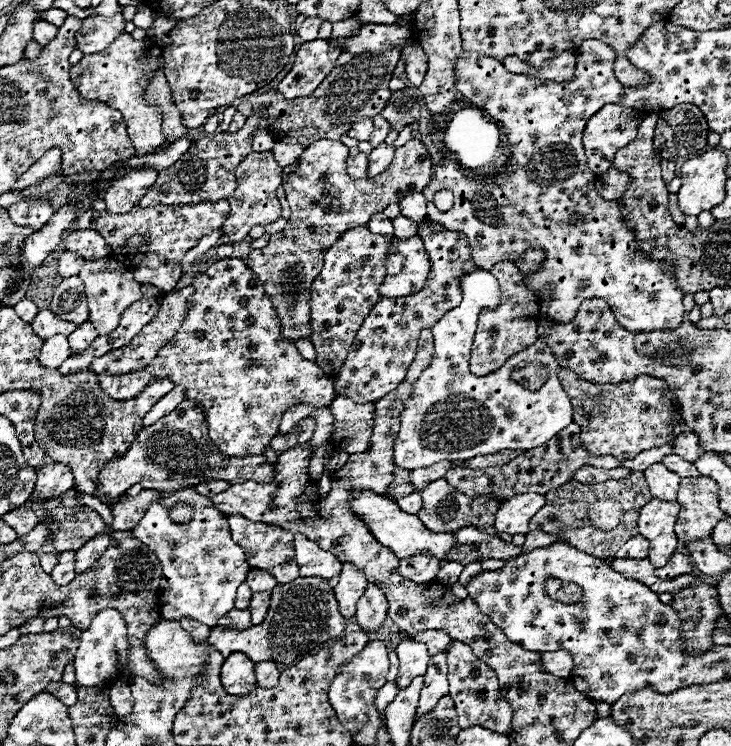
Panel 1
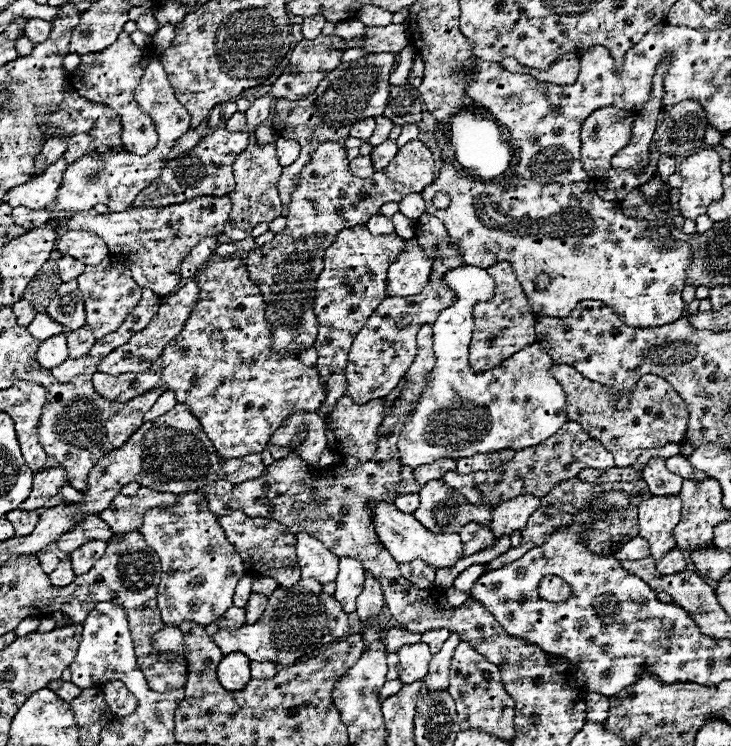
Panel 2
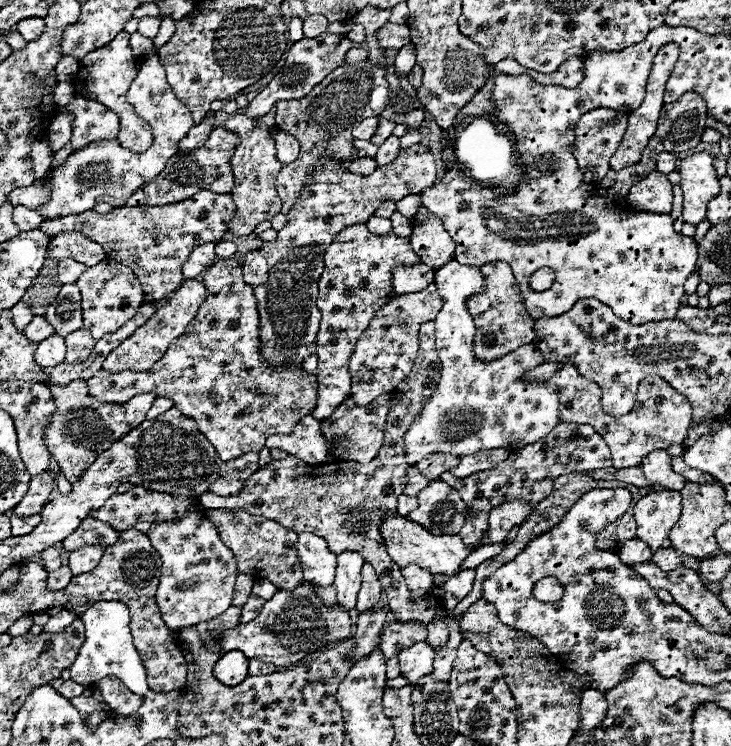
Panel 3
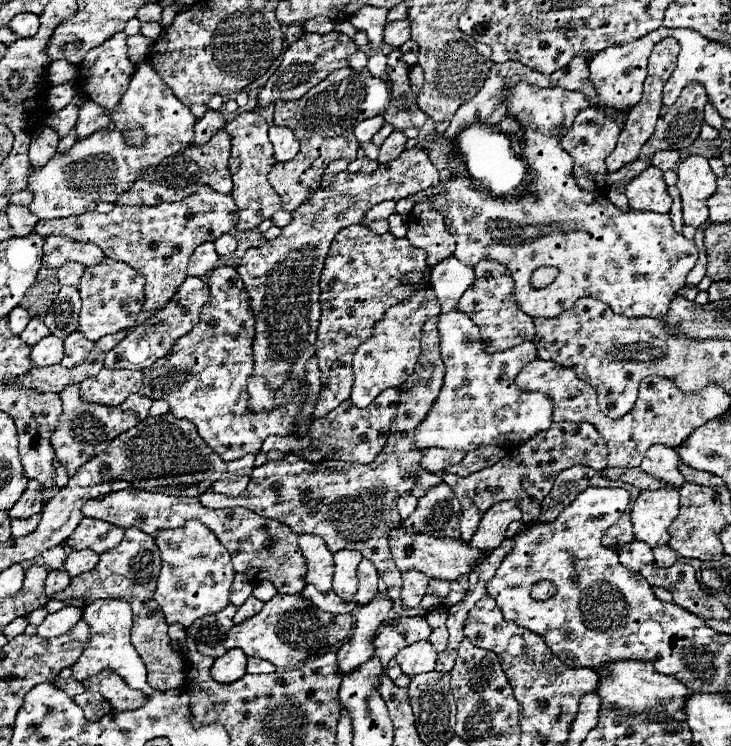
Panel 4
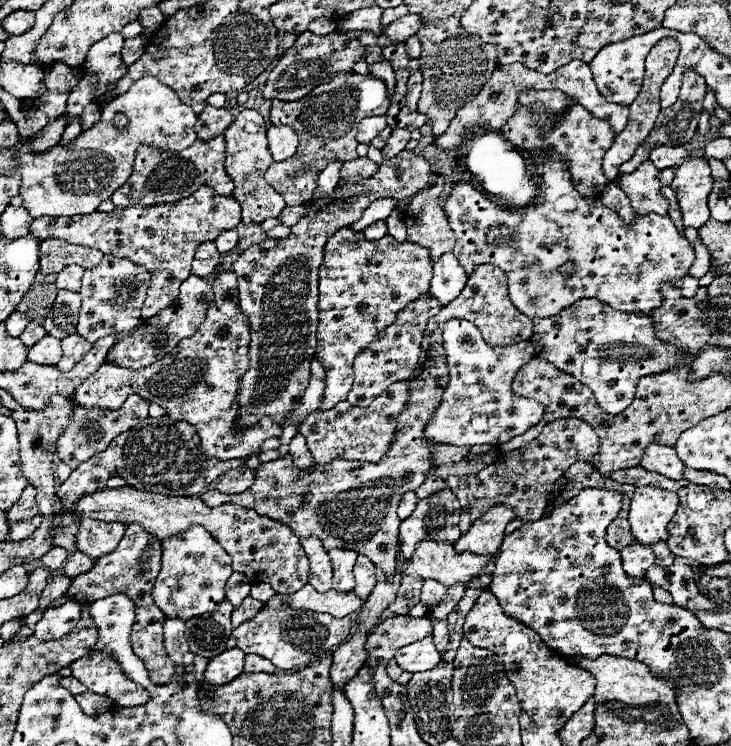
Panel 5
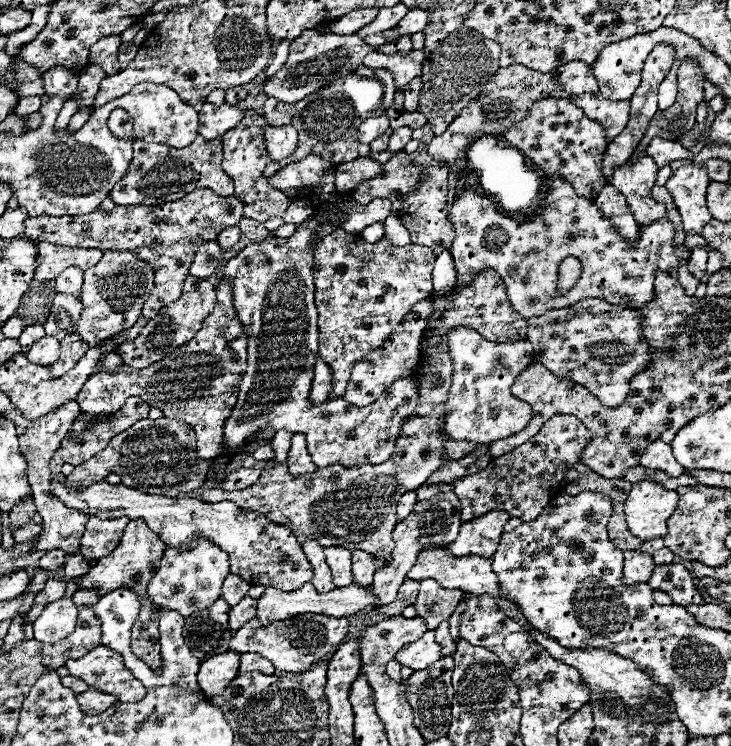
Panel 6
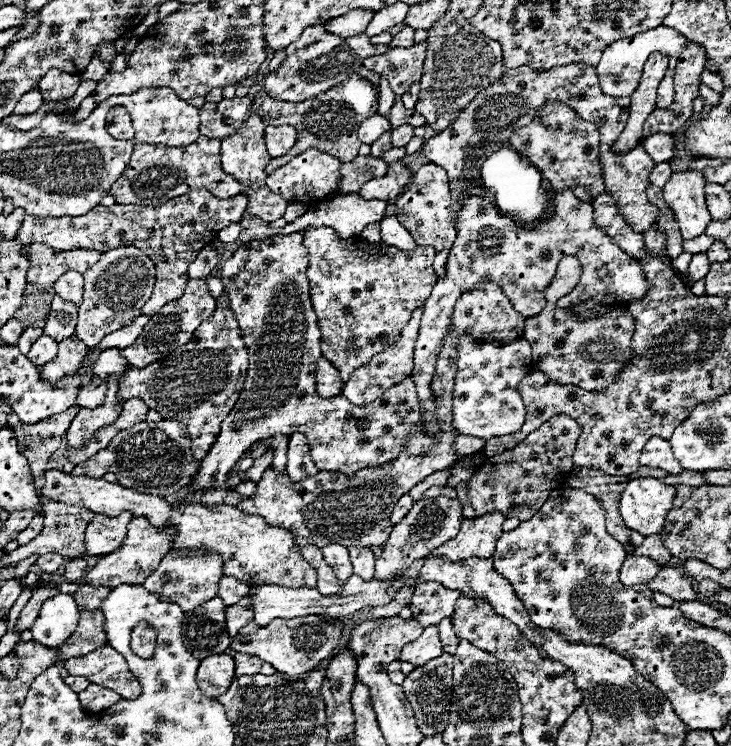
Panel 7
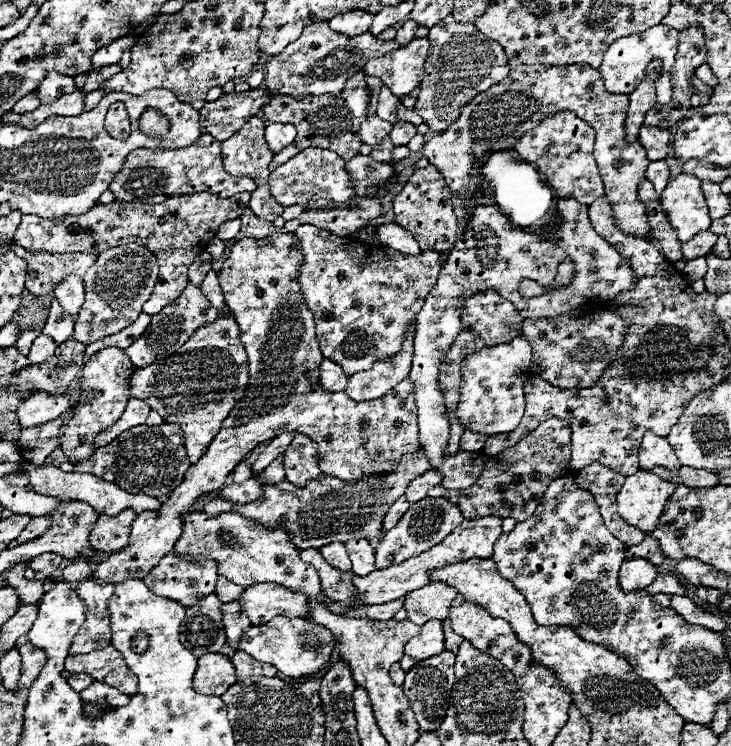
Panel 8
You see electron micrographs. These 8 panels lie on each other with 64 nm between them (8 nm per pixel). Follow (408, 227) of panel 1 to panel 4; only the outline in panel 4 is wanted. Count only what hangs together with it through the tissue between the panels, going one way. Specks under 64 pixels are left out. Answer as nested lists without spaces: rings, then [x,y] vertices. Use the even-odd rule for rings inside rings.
[[[394,212],[388,218],[388,222],[390,222],[390,234],[394,234],[398,238],[406,238],[406,232],[408,232],[408,218],[406,216]]]

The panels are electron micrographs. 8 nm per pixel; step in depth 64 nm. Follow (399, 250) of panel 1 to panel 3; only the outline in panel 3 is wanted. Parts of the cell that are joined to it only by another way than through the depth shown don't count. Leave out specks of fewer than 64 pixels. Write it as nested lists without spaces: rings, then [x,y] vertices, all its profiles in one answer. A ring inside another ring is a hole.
[[[422,262],[412,266],[396,266],[392,270],[392,288],[398,296],[422,292],[434,280],[434,270]]]

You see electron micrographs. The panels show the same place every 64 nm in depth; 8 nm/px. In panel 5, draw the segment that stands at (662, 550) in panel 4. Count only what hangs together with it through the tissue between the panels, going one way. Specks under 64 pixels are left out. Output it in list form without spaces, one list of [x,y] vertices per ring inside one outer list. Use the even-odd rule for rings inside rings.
[[[666,542],[654,544],[652,550],[654,550],[654,554],[656,554],[656,564],[658,564],[658,566],[670,566],[670,564],[674,562],[674,558],[676,558],[676,556],[670,552],[670,548],[668,548]]]

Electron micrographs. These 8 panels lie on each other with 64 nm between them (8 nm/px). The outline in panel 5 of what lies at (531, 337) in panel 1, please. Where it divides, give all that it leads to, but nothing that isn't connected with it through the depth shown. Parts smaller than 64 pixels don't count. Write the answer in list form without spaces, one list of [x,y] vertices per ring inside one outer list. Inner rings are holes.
[[[480,264],[474,268],[474,272],[468,278],[466,288],[462,290],[462,294],[450,302],[446,308],[442,308],[436,316],[432,316],[428,320],[426,332],[438,332],[442,328],[442,324],[448,318],[466,318],[472,324],[478,326],[478,330],[482,332],[484,340],[490,346],[510,346],[510,344],[518,344],[524,340],[530,340],[532,336],[532,320],[524,314],[520,314],[514,304],[508,298],[508,278],[506,272],[494,264]]]

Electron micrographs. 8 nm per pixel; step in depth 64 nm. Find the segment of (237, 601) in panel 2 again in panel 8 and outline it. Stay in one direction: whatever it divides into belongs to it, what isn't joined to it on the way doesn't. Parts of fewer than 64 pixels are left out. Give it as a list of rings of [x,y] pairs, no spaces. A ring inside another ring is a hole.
[[[220,576],[218,582],[216,582],[216,596],[218,596],[224,604],[236,602],[236,600],[244,594],[244,590],[246,590],[246,586],[238,586],[238,584],[222,578],[222,576]]]

